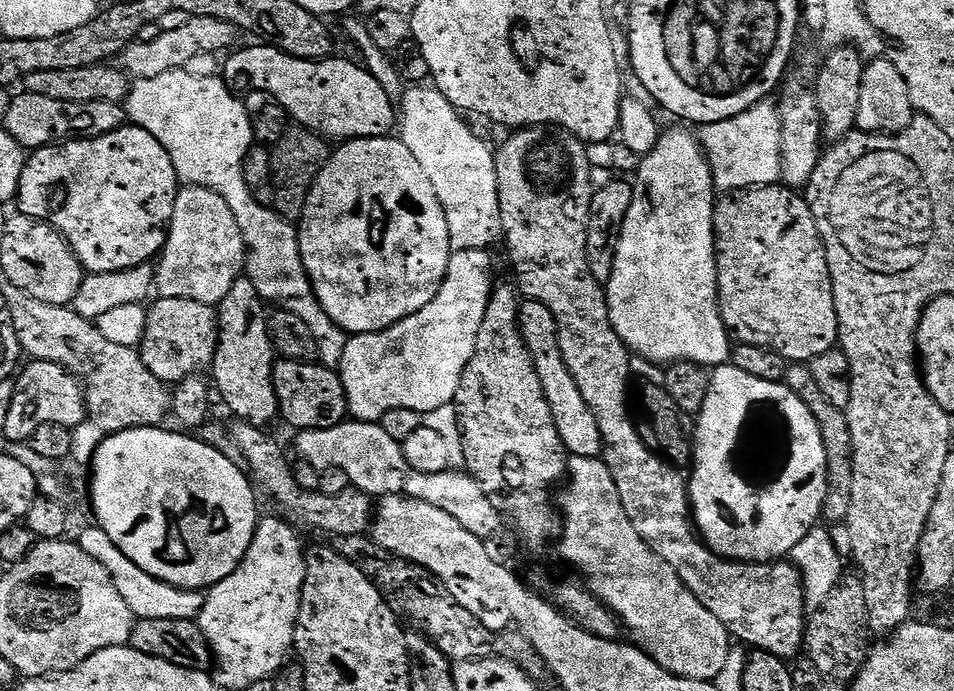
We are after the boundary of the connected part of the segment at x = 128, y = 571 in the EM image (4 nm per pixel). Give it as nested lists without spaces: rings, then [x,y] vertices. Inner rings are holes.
[[[98,526],[84,528],[78,537],[78,543],[94,562],[100,562],[110,574],[110,578],[118,586],[118,594],[126,598],[126,606],[130,606],[132,615],[137,620],[150,618],[174,618],[175,620],[196,620],[204,605],[205,593],[195,588],[175,588],[142,570],[142,566],[134,566],[126,554],[110,540],[110,534]]]

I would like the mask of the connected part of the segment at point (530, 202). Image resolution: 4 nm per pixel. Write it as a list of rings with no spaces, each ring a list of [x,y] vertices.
[[[559,126],[521,128],[509,136],[512,137],[496,152],[496,169],[500,217],[504,227],[502,236],[505,241],[508,239],[508,256],[516,271],[515,283],[527,299],[542,302],[542,306],[546,306],[546,310],[550,310],[556,319],[562,358],[574,382],[578,382],[578,390],[582,390],[582,398],[586,398],[586,406],[590,406],[598,422],[598,430],[602,430],[602,459],[618,486],[622,506],[634,530],[638,530],[646,546],[650,546],[650,550],[654,550],[662,562],[676,571],[690,594],[694,594],[694,598],[698,598],[698,602],[702,602],[702,606],[706,606],[706,610],[710,610],[710,614],[714,614],[714,618],[726,626],[733,641],[752,650],[774,654],[785,662],[799,657],[806,627],[806,601],[804,580],[795,564],[742,564],[735,560],[725,560],[712,551],[694,527],[685,477],[680,477],[673,465],[653,452],[644,443],[641,429],[632,425],[632,416],[628,413],[628,379],[632,376],[633,357],[610,322],[605,289],[596,281],[594,274],[590,274],[586,258],[588,215],[594,191],[592,160],[588,157],[589,145]]]

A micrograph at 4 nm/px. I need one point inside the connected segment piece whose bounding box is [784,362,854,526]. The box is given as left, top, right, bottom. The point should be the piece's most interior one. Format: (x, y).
(833, 421)

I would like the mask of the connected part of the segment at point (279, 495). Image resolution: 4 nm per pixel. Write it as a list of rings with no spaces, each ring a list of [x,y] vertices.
[[[236,422],[233,425],[230,428],[232,439],[240,448],[247,471],[251,473],[259,487],[261,484],[276,499],[277,506],[281,508],[279,511],[288,512],[284,514],[293,525],[301,529],[309,528],[312,532],[325,532],[333,538],[363,536],[371,529],[374,519],[373,497],[361,492],[355,486],[349,486],[342,494],[322,494],[320,491],[304,490],[294,480],[293,465],[290,462],[288,464],[283,450],[267,436],[264,428],[255,428],[253,424],[243,422]]]

